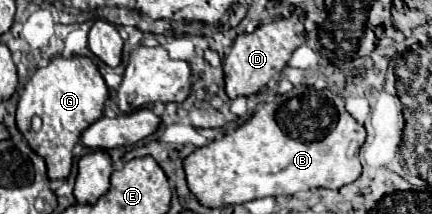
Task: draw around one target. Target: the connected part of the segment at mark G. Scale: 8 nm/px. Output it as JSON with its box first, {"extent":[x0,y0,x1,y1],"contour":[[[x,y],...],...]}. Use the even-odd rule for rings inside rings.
{"extent":[16,55,108,179],"contour":[[[62,55],[54,57],[46,67],[38,69],[26,83],[16,111],[16,123],[30,147],[44,157],[48,165],[50,179],[66,179],[72,169],[72,149],[78,143],[82,131],[102,117],[104,103],[108,99],[108,87],[98,71],[98,67],[86,57],[66,59]],[[38,115],[44,125],[40,131],[32,131],[30,119]]]}

